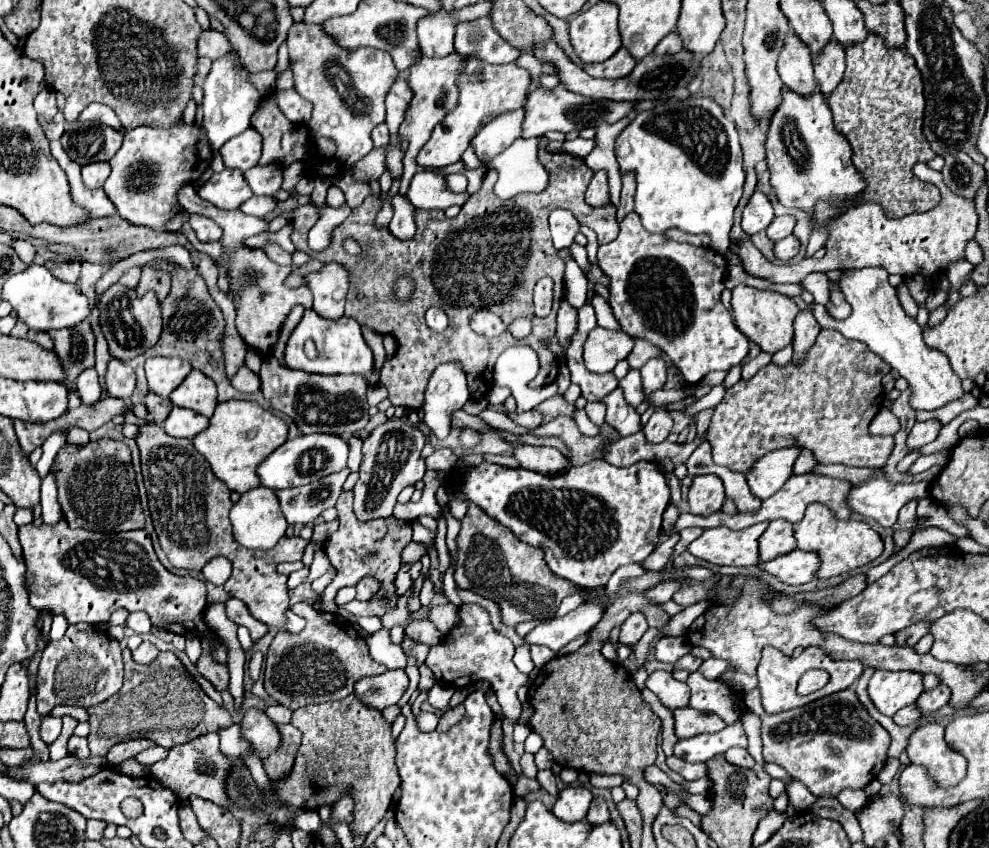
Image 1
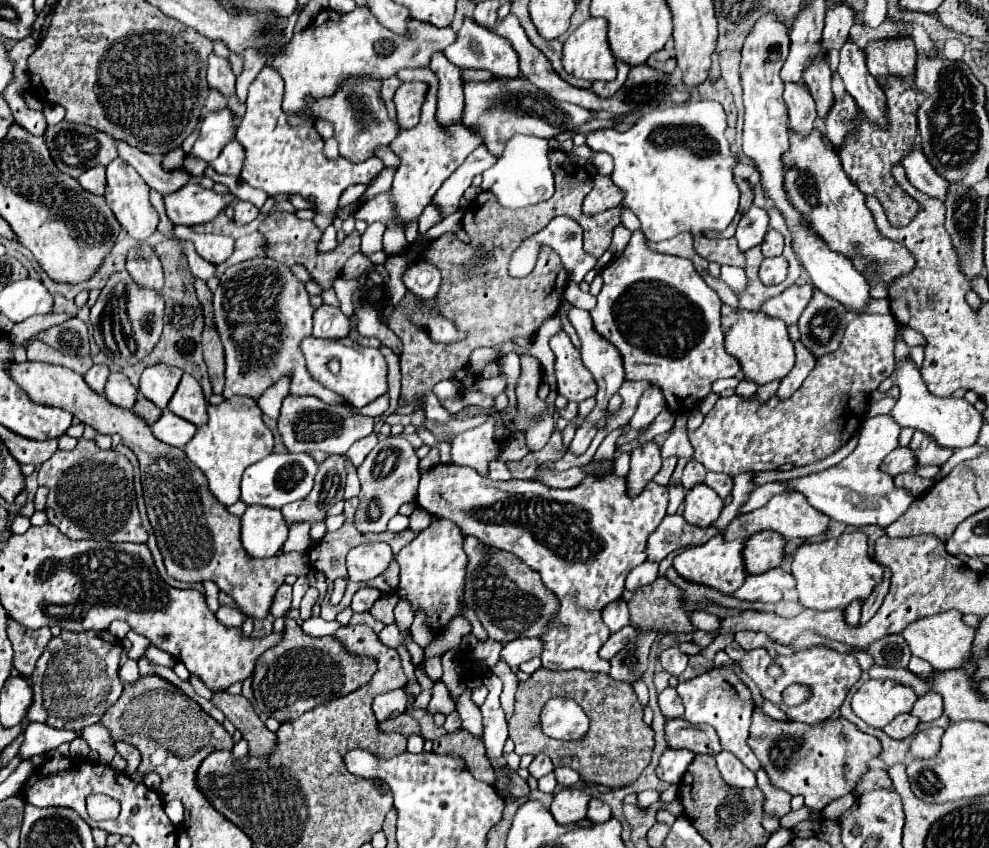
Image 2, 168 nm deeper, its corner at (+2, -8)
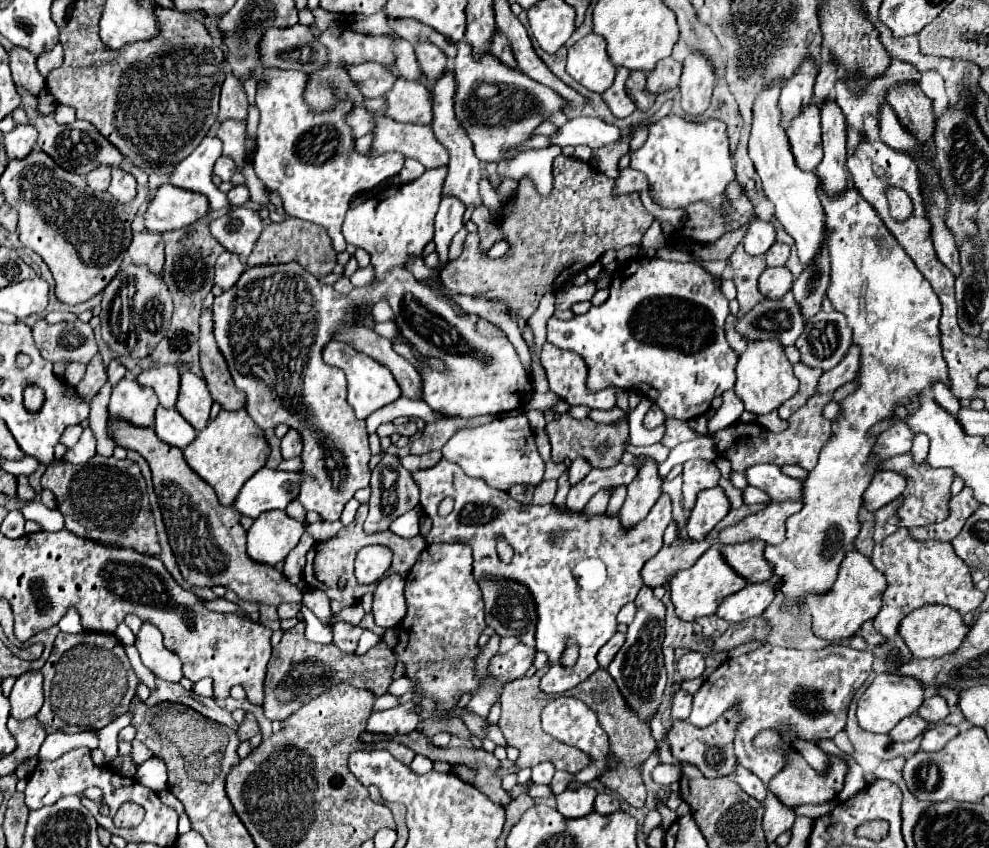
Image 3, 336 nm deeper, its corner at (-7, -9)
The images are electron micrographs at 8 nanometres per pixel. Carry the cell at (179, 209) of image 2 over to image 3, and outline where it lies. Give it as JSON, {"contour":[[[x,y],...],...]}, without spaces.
{"contour":[[[161,184],[151,196],[143,218],[147,230],[167,232],[185,228],[207,212],[209,204],[203,194],[181,190],[171,184]]]}

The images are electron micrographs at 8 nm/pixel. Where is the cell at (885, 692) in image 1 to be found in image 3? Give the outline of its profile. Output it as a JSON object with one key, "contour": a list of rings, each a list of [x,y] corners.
{"contour":[[[883,672],[873,680],[873,684],[861,696],[857,704],[857,722],[863,730],[873,734],[891,732],[895,728],[895,722],[903,720],[907,714],[917,712],[917,708],[923,702],[923,694],[925,688],[919,682],[915,682],[915,678],[903,678],[903,676],[893,676],[889,672]]]}

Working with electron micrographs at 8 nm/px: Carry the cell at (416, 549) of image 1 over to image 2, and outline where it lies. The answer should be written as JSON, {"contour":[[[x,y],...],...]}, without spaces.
{"contour":[[[360,587],[352,599],[352,611],[356,613],[364,613],[372,607],[372,603],[382,595],[380,589],[374,589],[374,587]]]}

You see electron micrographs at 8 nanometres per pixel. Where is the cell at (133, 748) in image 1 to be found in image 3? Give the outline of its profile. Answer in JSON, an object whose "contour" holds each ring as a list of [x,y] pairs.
{"contour":[[[133,740],[133,750],[131,750],[131,758],[133,758],[133,762],[139,766],[139,764],[143,764],[145,760],[149,760],[153,756],[153,752],[143,744],[143,742],[139,742],[139,740]]]}

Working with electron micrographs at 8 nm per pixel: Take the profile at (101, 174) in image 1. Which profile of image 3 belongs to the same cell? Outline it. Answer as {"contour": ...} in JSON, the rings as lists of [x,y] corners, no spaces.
{"contour":[[[97,166],[95,170],[91,170],[87,174],[87,184],[95,192],[107,190],[109,182],[111,182],[111,166]]]}

